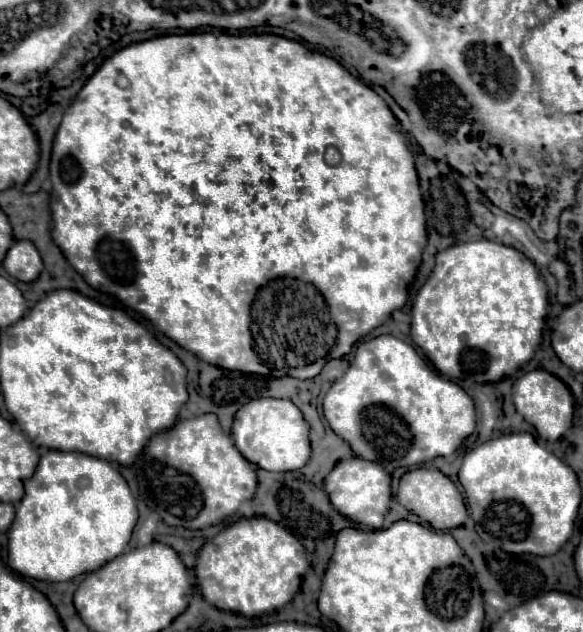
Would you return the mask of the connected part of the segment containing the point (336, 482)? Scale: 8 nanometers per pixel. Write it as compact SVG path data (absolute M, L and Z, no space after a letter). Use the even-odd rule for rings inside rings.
M358 457L340 461L324 479L324 489L330 497L330 503L344 517L368 525L372 529L382 527L384 513L388 511L392 499L392 491L390 491L390 475L378 463L368 463L366 459L358 459Z

